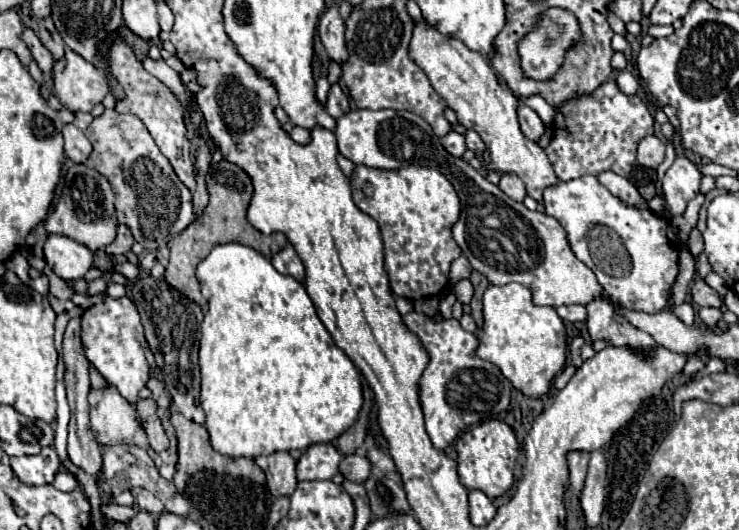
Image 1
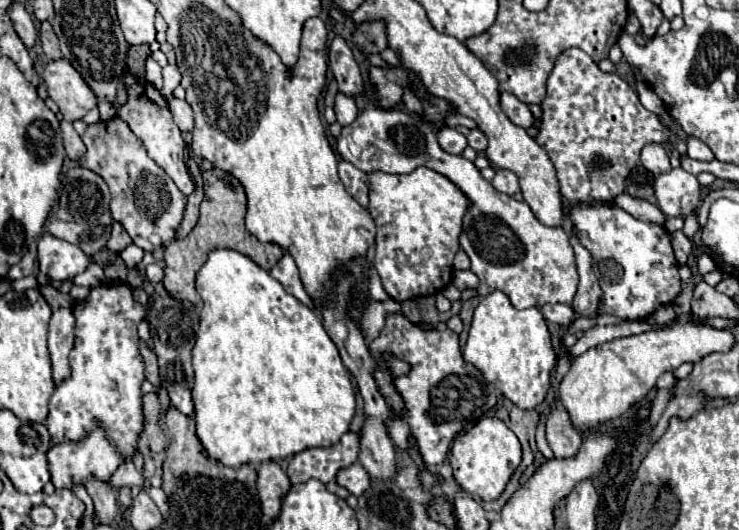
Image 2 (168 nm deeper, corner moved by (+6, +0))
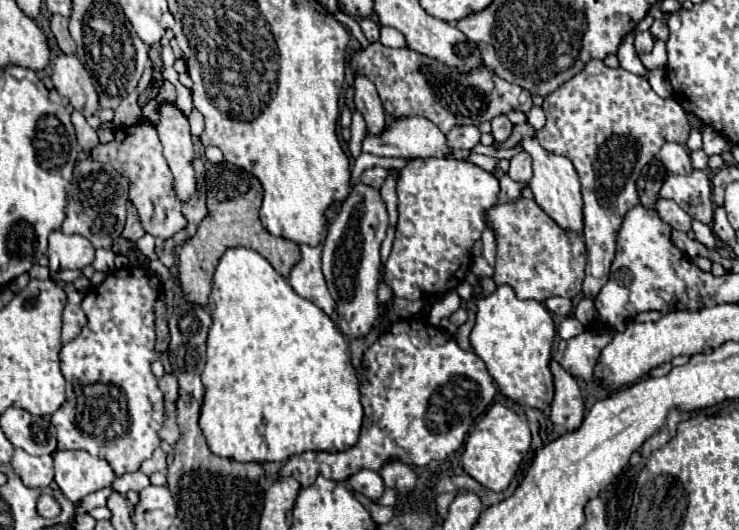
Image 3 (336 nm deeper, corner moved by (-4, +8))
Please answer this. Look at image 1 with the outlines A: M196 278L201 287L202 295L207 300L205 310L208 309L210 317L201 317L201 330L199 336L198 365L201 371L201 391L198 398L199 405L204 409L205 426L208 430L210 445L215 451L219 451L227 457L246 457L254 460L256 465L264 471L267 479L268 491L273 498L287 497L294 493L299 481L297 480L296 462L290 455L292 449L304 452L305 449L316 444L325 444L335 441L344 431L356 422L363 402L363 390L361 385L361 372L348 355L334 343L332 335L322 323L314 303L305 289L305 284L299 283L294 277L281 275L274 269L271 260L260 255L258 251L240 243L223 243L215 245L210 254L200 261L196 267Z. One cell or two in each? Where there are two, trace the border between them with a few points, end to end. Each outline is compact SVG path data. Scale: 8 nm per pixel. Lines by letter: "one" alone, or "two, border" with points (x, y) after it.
A: two, border (289, 452), (287, 450), (276, 450), (269, 454), (258, 455), (253, 459)

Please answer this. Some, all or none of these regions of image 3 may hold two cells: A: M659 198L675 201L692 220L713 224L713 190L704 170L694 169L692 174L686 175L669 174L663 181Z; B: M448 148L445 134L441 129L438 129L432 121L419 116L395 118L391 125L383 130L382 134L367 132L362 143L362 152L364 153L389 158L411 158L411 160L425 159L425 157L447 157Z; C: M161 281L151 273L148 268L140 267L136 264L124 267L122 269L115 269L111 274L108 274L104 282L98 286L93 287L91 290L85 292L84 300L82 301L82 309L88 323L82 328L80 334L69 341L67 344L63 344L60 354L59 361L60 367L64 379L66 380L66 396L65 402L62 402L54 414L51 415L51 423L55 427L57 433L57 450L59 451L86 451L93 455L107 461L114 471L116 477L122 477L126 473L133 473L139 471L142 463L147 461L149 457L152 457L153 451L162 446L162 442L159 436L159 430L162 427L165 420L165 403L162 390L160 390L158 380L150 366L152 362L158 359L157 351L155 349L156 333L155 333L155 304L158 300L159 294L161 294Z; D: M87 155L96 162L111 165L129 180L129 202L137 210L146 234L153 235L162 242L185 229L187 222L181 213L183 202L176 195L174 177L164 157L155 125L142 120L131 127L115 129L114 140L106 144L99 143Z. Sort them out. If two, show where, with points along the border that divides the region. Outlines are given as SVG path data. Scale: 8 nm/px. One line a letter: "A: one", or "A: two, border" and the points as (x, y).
A: one
B: one
C: one
D: one

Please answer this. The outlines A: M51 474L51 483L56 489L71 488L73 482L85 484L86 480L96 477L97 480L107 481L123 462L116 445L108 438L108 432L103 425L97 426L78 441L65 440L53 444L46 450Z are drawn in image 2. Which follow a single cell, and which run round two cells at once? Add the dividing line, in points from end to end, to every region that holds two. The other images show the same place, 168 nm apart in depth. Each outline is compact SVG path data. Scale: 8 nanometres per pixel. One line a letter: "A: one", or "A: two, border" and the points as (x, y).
A: one

